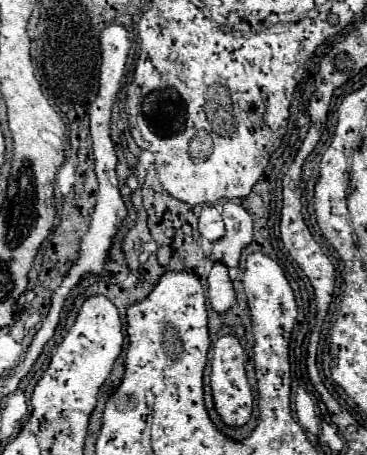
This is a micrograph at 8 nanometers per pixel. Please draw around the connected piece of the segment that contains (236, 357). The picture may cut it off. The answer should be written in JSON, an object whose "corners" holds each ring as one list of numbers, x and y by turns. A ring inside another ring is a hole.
{"corners":[[225,335,214,344,210,386,212,386,212,396,214,396,214,402,216,402,216,410,222,416,222,420,230,426,246,424,250,414,252,414,252,390,248,386,244,349,233,335]]}

